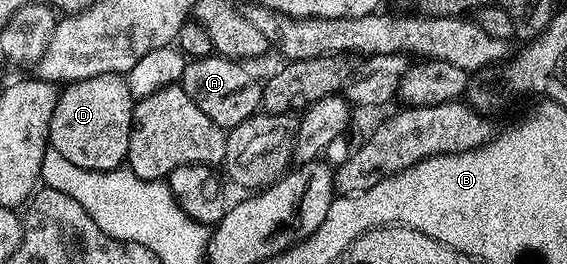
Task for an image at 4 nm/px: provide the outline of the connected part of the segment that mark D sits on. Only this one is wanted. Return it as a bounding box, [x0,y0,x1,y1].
[47,75,136,171]

